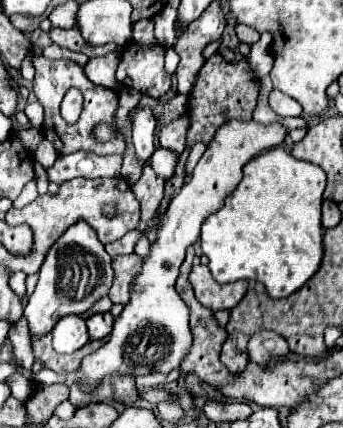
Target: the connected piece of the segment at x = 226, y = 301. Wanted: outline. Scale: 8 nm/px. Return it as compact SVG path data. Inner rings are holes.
M194 266L190 272L190 284L194 288L194 294L198 298L198 302L206 308L216 310L230 310L234 308L242 296L248 290L248 282L246 280L238 280L234 284L218 284L212 276L210 270L206 266Z

